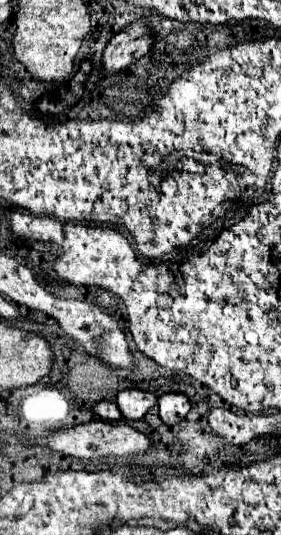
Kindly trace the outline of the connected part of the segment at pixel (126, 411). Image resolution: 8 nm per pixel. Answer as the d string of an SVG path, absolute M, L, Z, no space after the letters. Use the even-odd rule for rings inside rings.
M125 389L117 395L117 405L125 419L143 419L145 413L157 403L157 397L139 389Z

